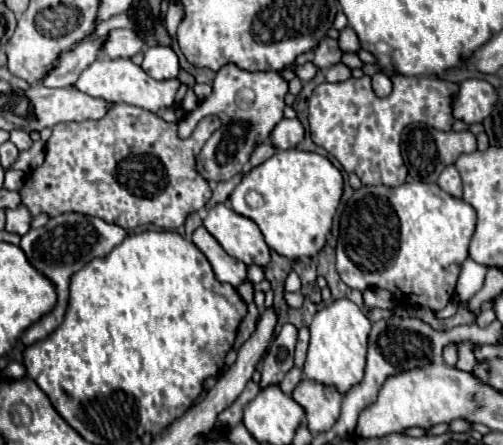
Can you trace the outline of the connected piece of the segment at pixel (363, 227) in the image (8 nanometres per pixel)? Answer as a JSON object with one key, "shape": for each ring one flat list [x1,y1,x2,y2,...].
{"shape":[[405,182,397,188,387,188,387,186,361,186,359,190,355,190,355,194,351,196,351,200,347,202,343,214,341,214,341,232,339,232,339,240,337,240,337,272,341,276,341,280,355,290,365,290,365,288,383,288,389,290,395,298,395,302,405,302,405,304,419,304,419,306,427,306,433,312,441,310,447,306,447,302,453,298,455,294,455,284,457,284,457,276,461,270,461,264,465,262,465,258,469,256,469,242,471,236,475,232,475,208,467,202,463,202,461,198,453,198,451,194,447,194,445,190,441,190,437,184,425,184,425,182]]}

